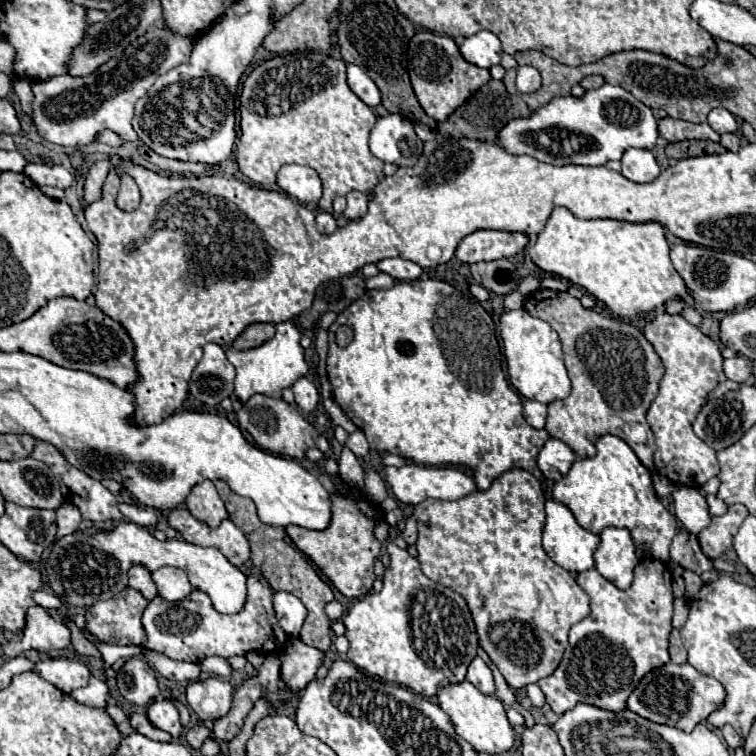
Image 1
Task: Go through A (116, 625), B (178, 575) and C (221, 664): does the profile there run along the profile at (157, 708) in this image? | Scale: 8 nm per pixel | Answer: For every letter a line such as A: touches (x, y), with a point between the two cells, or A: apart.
A: apart
B: apart
C: apart

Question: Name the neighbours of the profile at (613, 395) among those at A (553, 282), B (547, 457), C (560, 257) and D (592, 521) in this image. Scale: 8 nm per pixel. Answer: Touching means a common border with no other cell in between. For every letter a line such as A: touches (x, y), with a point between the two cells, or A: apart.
A: touches (554, 290)
B: touches (566, 444)
C: touches (621, 318)
D: touches (626, 444)

